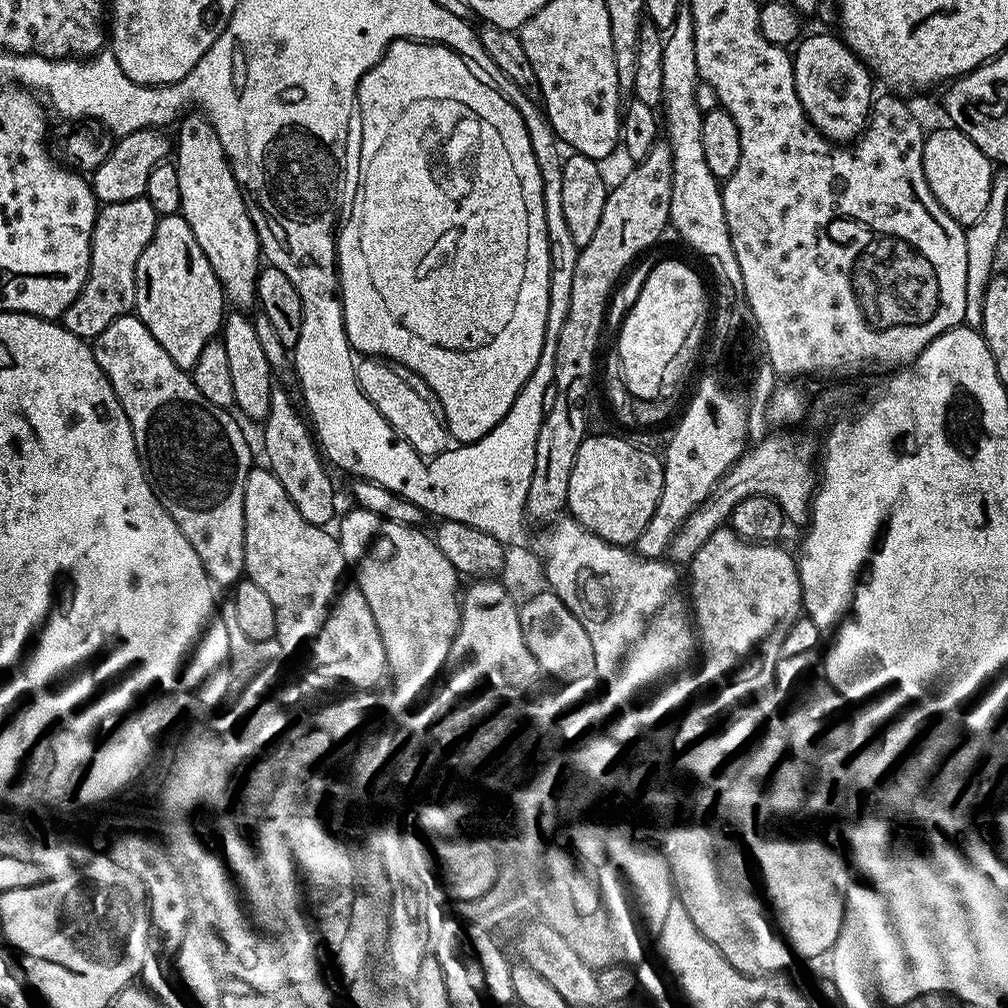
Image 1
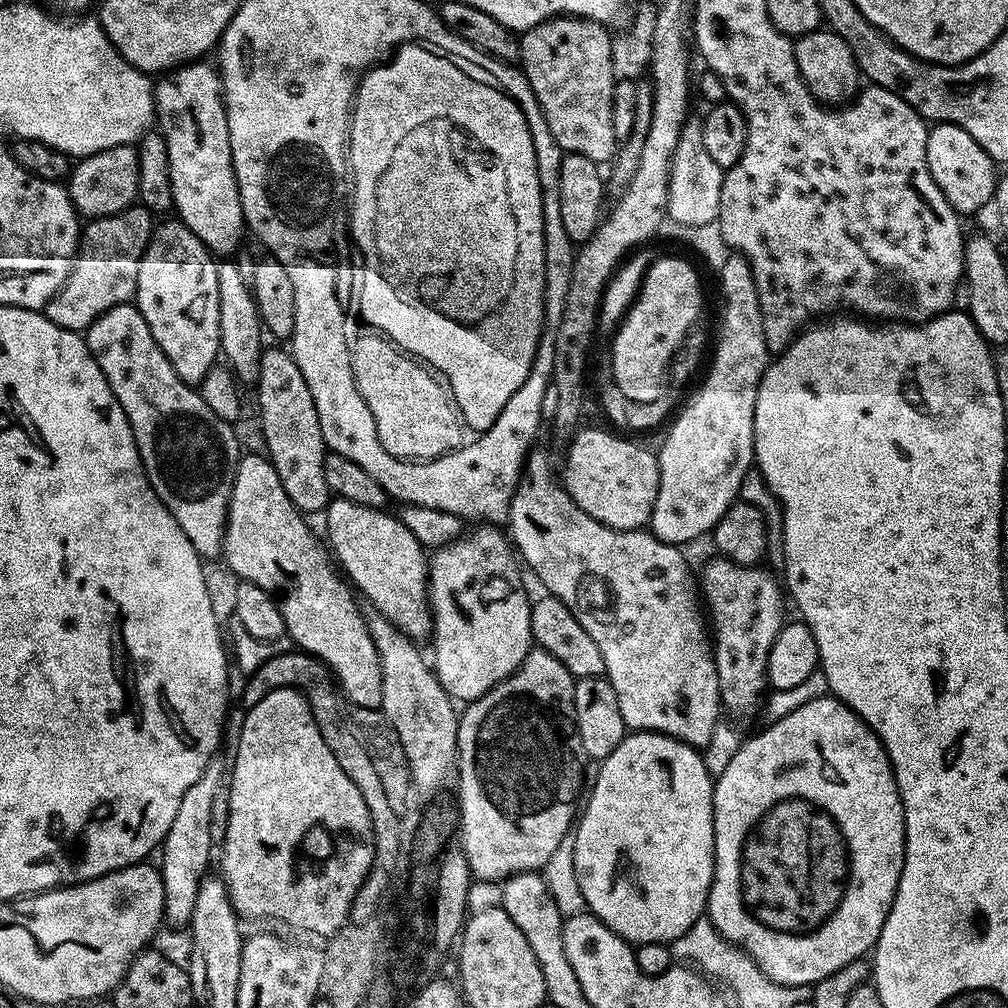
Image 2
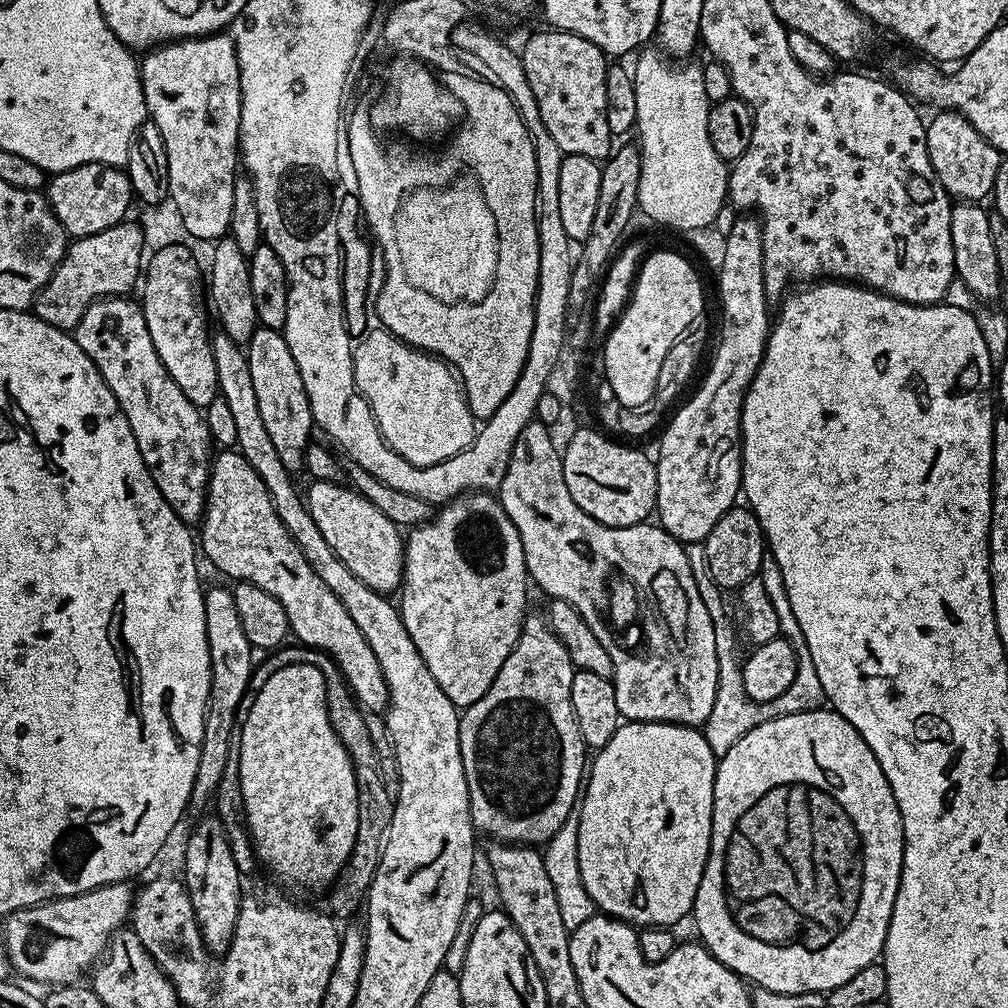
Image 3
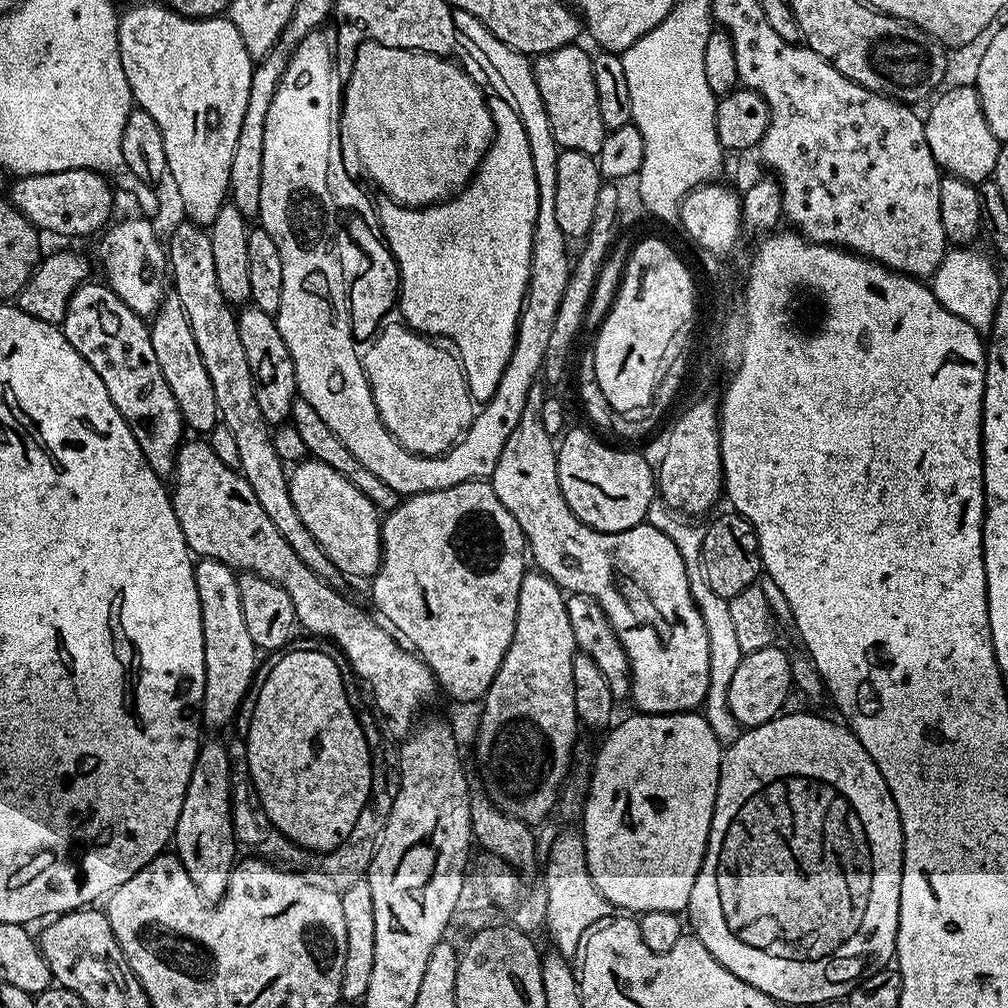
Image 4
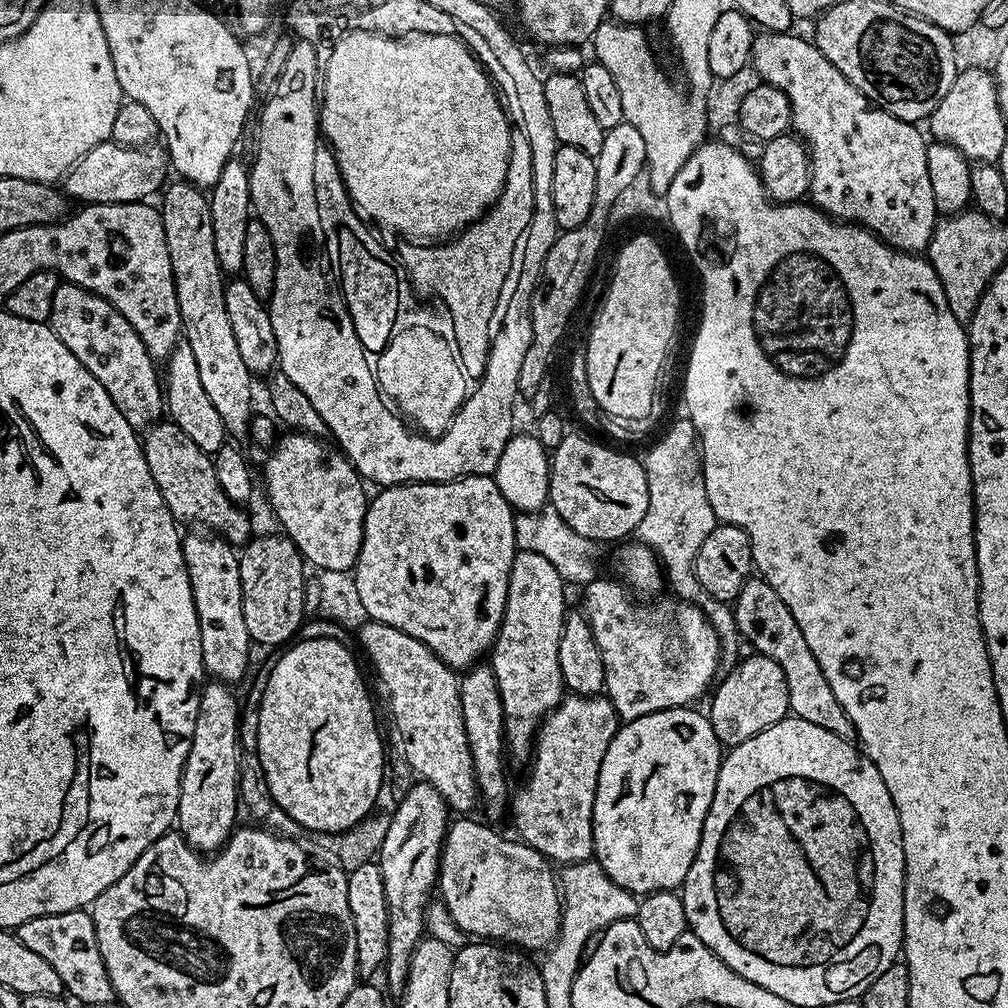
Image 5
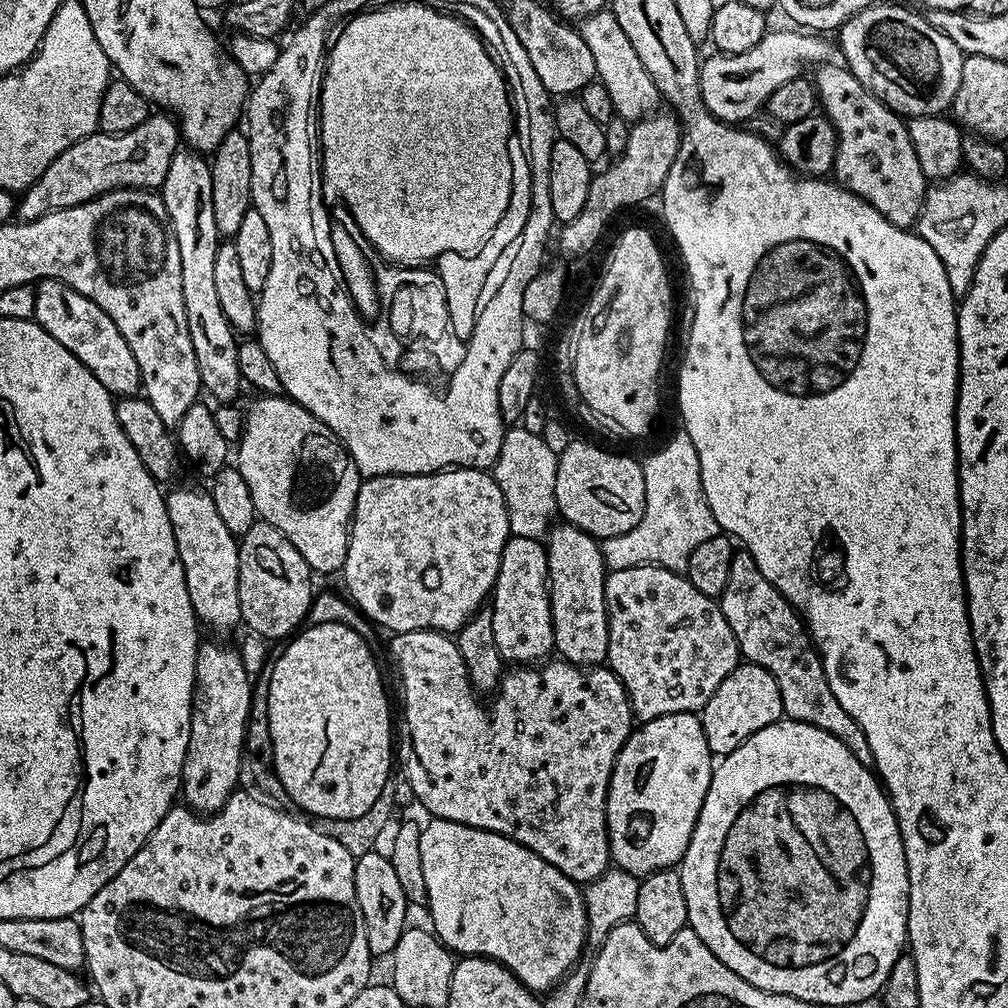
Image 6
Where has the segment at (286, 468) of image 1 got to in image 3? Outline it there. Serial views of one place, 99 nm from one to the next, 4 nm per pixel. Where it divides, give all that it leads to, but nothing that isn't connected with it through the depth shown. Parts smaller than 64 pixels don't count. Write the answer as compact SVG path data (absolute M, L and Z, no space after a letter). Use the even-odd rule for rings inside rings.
M257 327L246 345L246 351L250 379L254 381L254 395L258 397L258 410L262 413L262 422L266 425L270 439L274 441L274 450L278 450L278 458L282 458L282 466L286 466L288 472L299 473L304 467L308 445L313 439L314 421L306 386L302 386L298 362L294 362L294 354L290 354L290 346L283 331L275 328Z

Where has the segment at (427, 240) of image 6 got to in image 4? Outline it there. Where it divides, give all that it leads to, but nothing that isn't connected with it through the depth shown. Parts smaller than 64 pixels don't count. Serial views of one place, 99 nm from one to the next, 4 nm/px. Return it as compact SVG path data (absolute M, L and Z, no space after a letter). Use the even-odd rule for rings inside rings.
M365 42L355 49L356 57L352 60L352 72L347 73L346 79L352 83L353 88L346 89L347 95L344 102L344 113L346 120L350 124L349 133L353 135L351 144L354 154L358 158L364 159L364 164L368 164L368 172L392 192L392 196L400 196L400 200L408 200L408 204L420 204L420 200L436 200L436 196L444 196L452 188L463 189L464 185L471 180L480 163L484 161L484 155L488 153L488 148L492 145L492 112L488 108L488 103L484 100L484 92L475 84L471 75L464 72L452 61L452 58L443 56L430 56L422 52L411 52L410 50L398 50L390 46Z

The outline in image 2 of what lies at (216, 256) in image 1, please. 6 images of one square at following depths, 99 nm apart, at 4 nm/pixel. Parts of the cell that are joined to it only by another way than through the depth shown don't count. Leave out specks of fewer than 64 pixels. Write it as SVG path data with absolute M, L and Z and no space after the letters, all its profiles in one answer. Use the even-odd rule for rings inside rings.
M193 62L183 65L165 75L161 84L154 88L156 98L155 119L158 131L168 141L170 158L170 182L175 215L208 248L220 258L228 258L241 247L240 239L246 236L244 211L240 201L240 191L236 185L236 175L232 165L232 147L228 129L228 110L224 102L224 90L219 71L208 62Z

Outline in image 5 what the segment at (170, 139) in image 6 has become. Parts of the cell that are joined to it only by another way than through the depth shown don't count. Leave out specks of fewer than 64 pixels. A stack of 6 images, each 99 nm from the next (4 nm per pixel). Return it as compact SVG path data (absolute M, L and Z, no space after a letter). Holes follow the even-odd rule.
M160 142L143 144L141 148L127 148L121 144L99 144L94 150L86 153L63 177L62 191L65 197L81 200L81 205L90 204L139 204L151 201L152 195L159 193L165 187L170 176L170 161L168 153Z

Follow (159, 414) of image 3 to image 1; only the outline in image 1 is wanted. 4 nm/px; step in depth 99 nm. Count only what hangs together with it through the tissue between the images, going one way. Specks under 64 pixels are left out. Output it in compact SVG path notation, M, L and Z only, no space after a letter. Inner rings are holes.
M135 314L110 322L110 326L91 341L90 347L130 422L140 461L144 463L144 474L158 502L162 502L166 514L170 514L182 534L186 534L186 542L194 546L194 554L202 558L202 566L213 585L239 584L245 575L244 487L246 474L254 466L252 448L240 429L241 421L235 415L232 417L229 409L214 406L214 402L206 402L206 398L198 394L191 375L158 346L154 334L146 330Z

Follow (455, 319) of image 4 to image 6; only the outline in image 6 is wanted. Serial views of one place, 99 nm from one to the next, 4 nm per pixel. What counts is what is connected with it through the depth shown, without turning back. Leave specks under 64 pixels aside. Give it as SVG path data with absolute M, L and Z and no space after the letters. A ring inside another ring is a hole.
M513 139L510 151L512 153L512 193L510 202L506 206L506 214L502 214L498 226L494 226L494 232L488 236L488 240L476 252L468 255L447 252L436 257L434 261L436 269L442 273L444 284L448 285L447 292L454 292L452 284L462 284L462 280L468 280L466 284L472 284L472 296L476 296L476 288L478 288L478 296L480 296L482 288L490 288L487 281L492 277L492 267L499 260L504 259L506 253L522 234L522 226L526 226L526 217L530 214L530 162L523 140ZM476 282L478 282L478 286L476 286Z

